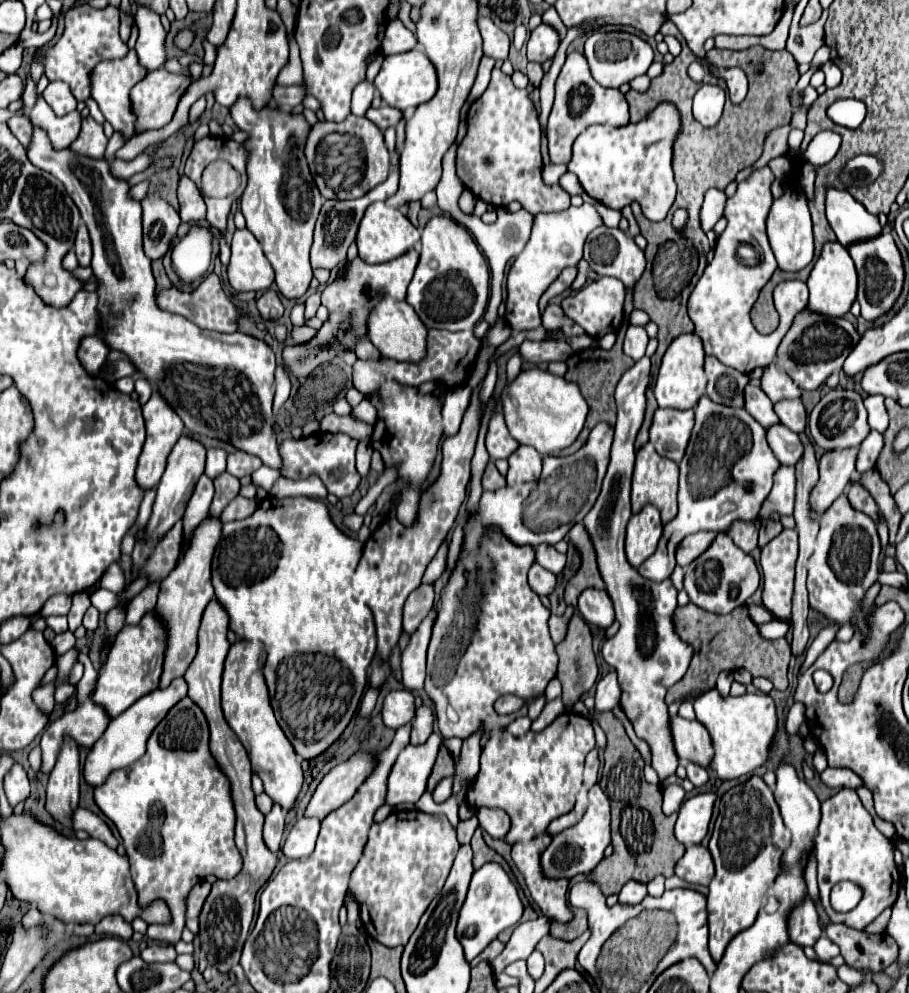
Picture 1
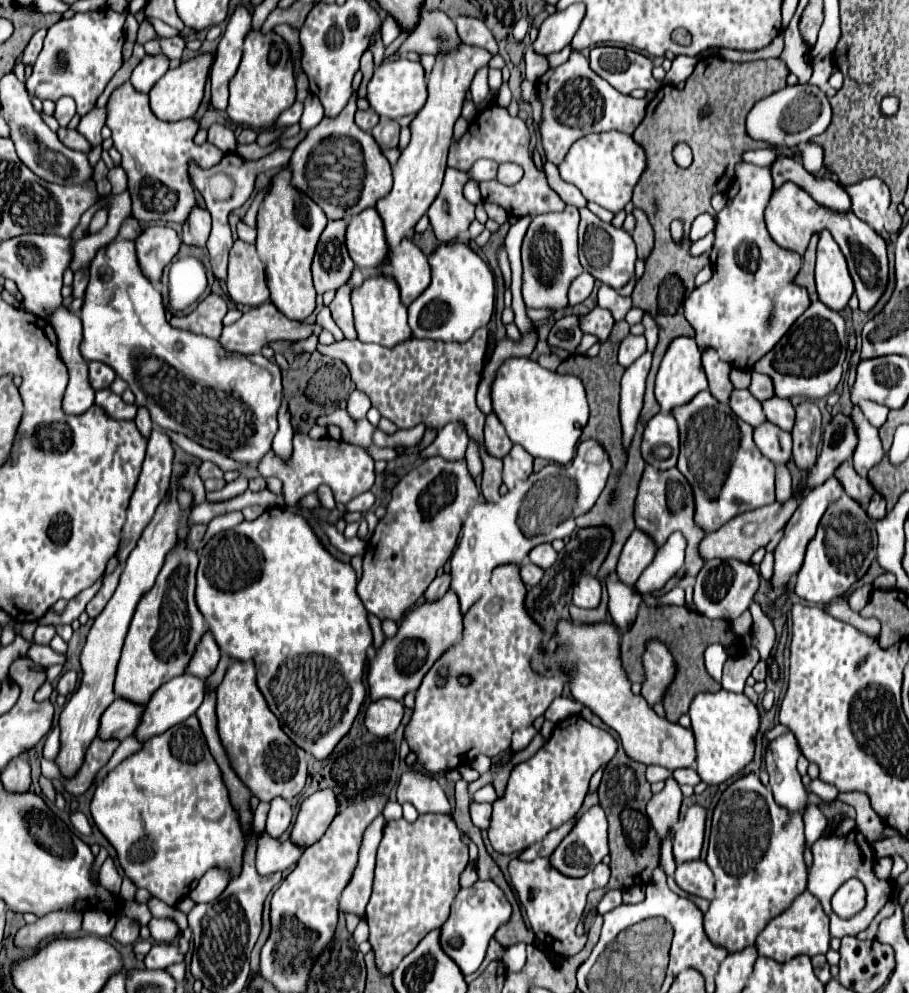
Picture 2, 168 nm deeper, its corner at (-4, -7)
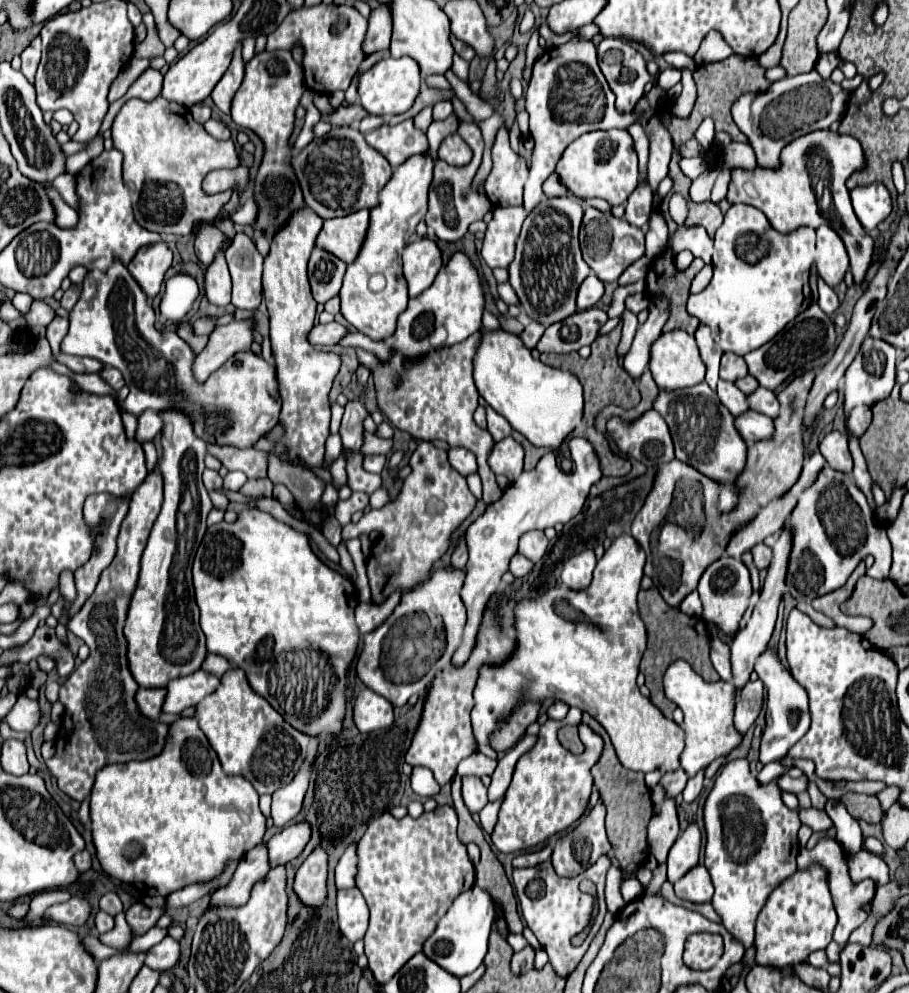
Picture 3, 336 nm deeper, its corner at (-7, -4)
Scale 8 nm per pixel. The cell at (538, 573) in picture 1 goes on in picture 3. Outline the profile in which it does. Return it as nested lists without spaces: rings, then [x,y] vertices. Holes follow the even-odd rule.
[[[517,553],[517,555],[511,559],[509,571],[511,571],[515,577],[525,577],[531,569],[533,569],[533,563],[527,561],[527,557],[523,557],[521,553]]]

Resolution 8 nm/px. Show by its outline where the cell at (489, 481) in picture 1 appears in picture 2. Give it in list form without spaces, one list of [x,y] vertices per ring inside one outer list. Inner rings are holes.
[[[478,328],[478,332],[462,344],[460,342],[434,342],[434,340],[410,338],[410,340],[404,340],[402,344],[396,344],[390,350],[384,346],[376,346],[376,344],[364,344],[360,340],[342,340],[342,342],[334,342],[330,346],[318,346],[318,350],[322,354],[328,354],[332,358],[342,360],[348,366],[348,370],[352,372],[352,382],[356,384],[356,388],[366,392],[368,398],[372,400],[372,406],[380,412],[380,416],[388,418],[398,428],[414,428],[414,426],[424,422],[426,428],[440,430],[448,422],[462,422],[466,426],[468,438],[474,440],[480,448],[480,458],[484,464],[482,476],[486,478],[486,484],[482,484],[482,494],[484,494],[486,502],[498,502],[500,500],[498,488],[502,484],[502,464],[500,464],[500,458],[490,456],[484,448],[482,428],[484,428],[486,416],[476,406],[476,388],[478,388],[480,372],[484,366],[486,346],[488,346],[488,328]]]

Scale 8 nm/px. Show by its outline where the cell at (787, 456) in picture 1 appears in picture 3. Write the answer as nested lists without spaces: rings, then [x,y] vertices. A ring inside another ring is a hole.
[[[747,411],[741,417],[735,419],[737,431],[741,433],[741,437],[747,441],[747,445],[753,445],[755,441],[769,441],[769,437],[773,437],[773,419],[755,411]]]

